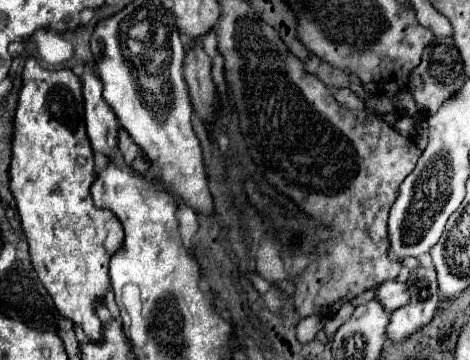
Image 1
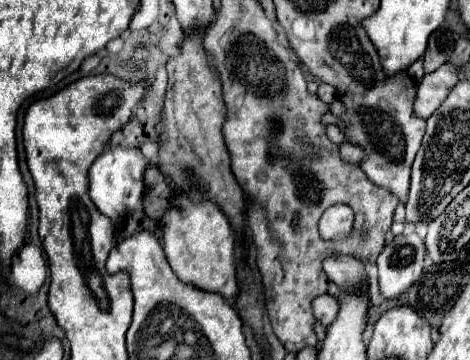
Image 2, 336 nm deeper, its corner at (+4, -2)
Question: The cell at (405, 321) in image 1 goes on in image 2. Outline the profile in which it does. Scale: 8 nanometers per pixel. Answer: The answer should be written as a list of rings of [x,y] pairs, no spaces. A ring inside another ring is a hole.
[[[417,234],[395,236],[379,254],[379,288],[385,300],[407,292],[423,274],[425,246]]]

